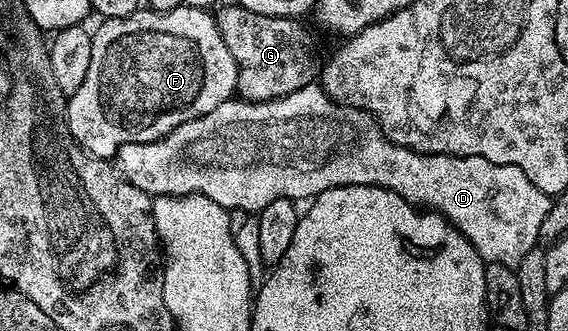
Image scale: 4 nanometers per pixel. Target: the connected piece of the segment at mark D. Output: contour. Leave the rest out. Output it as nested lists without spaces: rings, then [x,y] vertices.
[[[317,84],[304,86],[299,88],[299,92],[291,92],[287,96],[276,98],[270,102],[230,100],[219,104],[219,108],[215,108],[215,112],[207,112],[207,116],[187,120],[187,124],[179,124],[179,128],[175,128],[170,134],[159,140],[120,146],[115,155],[115,169],[126,182],[129,182],[135,188],[139,188],[147,195],[202,194],[207,196],[207,200],[215,200],[215,204],[219,204],[224,210],[230,212],[236,212],[236,210],[258,212],[265,209],[271,201],[280,198],[312,200],[318,194],[327,192],[332,186],[378,186],[379,188],[387,188],[391,192],[403,196],[403,200],[407,200],[412,206],[424,208],[426,211],[436,212],[444,216],[473,245],[475,252],[479,252],[479,256],[485,263],[494,262],[495,264],[503,264],[514,268],[521,263],[523,256],[527,256],[527,252],[531,252],[538,245],[539,228],[543,228],[543,216],[547,216],[551,201],[550,195],[539,192],[539,188],[535,188],[535,184],[531,184],[531,180],[527,180],[527,176],[523,176],[523,172],[514,166],[491,164],[491,160],[483,160],[479,156],[463,156],[460,158],[450,154],[420,154],[406,146],[397,146],[381,131],[381,126],[373,119],[368,110],[360,110],[354,106],[344,106],[342,102],[336,102]]]

